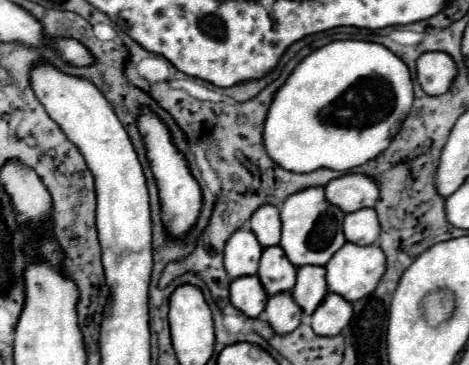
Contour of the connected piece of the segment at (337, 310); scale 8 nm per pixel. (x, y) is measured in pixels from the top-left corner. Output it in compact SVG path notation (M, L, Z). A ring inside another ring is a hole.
M328 293L324 301L318 305L318 309L310 317L310 325L316 331L316 335L322 337L334 337L338 335L352 319L352 305L334 293Z

